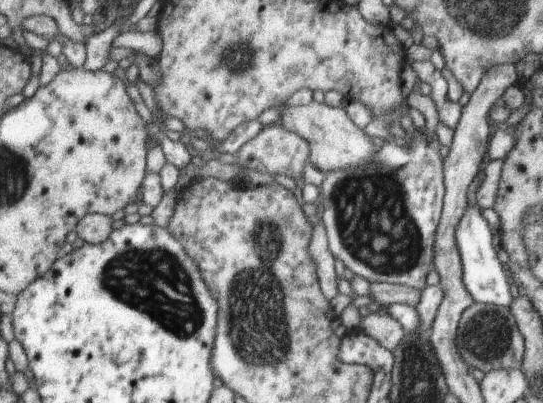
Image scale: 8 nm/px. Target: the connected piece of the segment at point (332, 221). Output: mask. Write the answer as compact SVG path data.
M424 127L419 130L403 145L382 139L376 158L359 167L324 172L317 188L323 199L319 221L324 225L327 247L334 258L365 281L399 284L421 291L435 266L435 235L443 213L444 182L437 136L426 134Z

